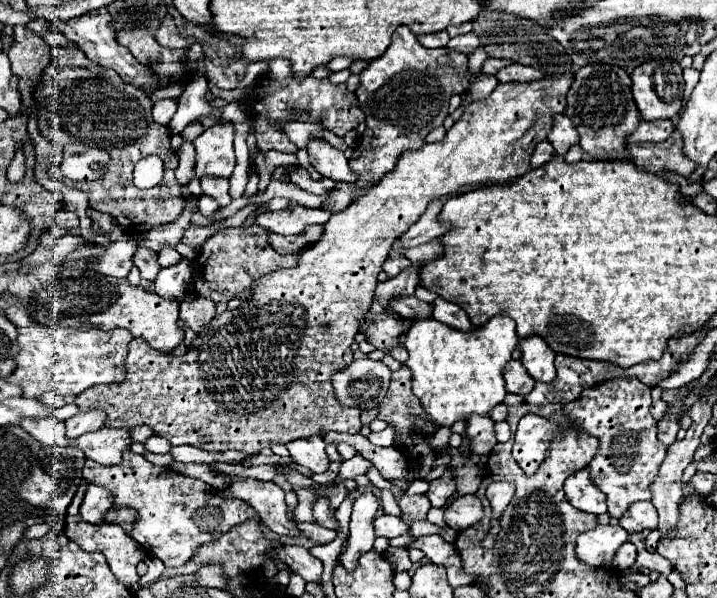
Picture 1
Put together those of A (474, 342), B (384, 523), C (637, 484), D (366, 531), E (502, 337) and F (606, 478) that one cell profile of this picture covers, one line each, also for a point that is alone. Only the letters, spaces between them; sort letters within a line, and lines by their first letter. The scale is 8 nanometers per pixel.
A E
B
C F
D

